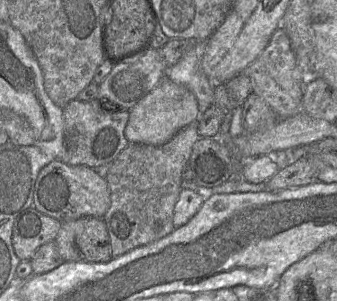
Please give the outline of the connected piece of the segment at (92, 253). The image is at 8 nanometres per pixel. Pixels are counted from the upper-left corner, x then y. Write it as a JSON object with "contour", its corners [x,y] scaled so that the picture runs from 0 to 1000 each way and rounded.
{"contour":[[[258,718],[190,738],[160,804],[190,870],[320,870],[335,857],[306,724]]]}

